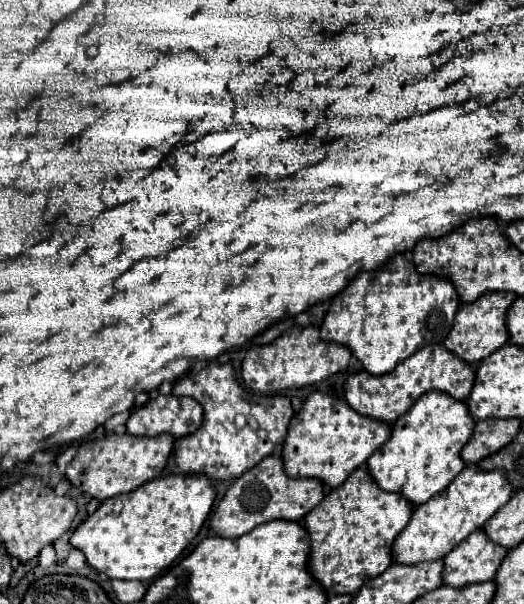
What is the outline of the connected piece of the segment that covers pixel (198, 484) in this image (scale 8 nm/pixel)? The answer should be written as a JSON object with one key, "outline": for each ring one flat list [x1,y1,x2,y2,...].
{"outline":[[172,475,106,501,76,527,72,547,84,551,86,561,110,579,150,581,168,569,190,545,204,525,216,499,216,489,206,475]]}

